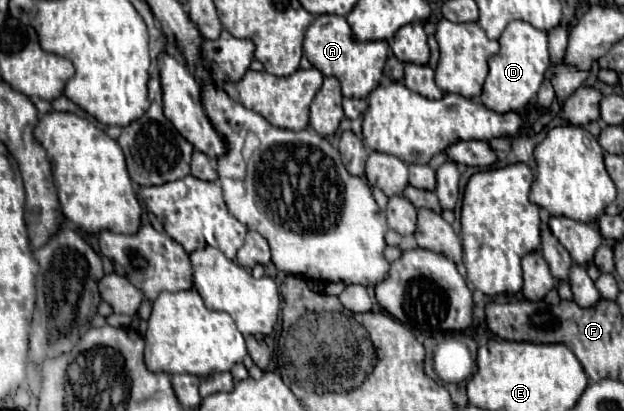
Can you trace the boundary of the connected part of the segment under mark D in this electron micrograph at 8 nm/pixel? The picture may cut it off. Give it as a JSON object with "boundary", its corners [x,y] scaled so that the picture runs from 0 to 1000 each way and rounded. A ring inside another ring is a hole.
{"boundary":[[[821,51],[801,90],[801,129],[785,144],[785,173],[769,231],[769,246],[792,275],[830,275],[846,260],[862,231],[862,217],[878,178],[878,80],[853,66],[843,51]]]}

